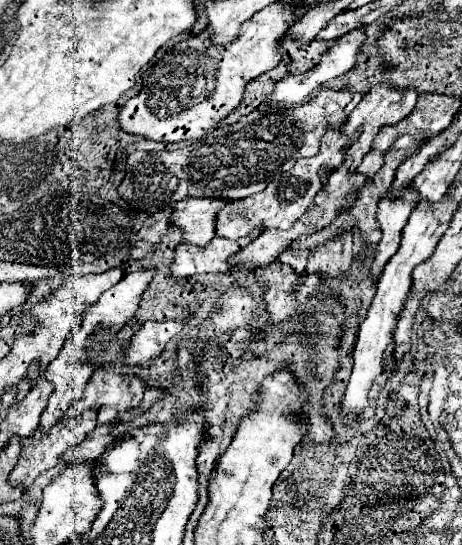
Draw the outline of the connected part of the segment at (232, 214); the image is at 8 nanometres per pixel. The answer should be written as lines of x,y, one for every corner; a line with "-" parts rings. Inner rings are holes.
327,128
327,132
321,138
321,152
313,158
297,160
291,170
287,170
279,180
273,180
267,184
267,188
255,196
247,196
243,200
233,200
225,206
225,210
219,212
217,218
217,236
223,238
241,238
247,236
251,228
263,226
263,228
277,228
287,230
293,222
297,222
309,208
315,194
323,188
323,182
319,178
319,172
323,168
339,168
343,164
343,148
347,148
347,136
343,136
341,130

